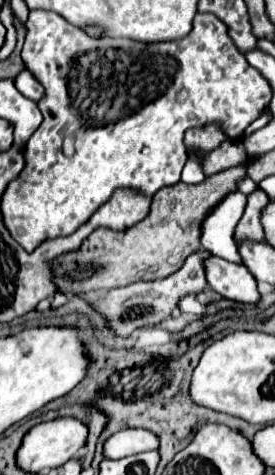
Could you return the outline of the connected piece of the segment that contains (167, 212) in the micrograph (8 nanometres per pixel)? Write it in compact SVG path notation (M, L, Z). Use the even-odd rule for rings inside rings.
M247 162L227 168L219 174L205 178L201 184L187 186L183 182L161 188L153 196L151 214L147 220L115 232L109 228L93 230L81 244L79 250L65 252L51 262L53 284L57 292L67 296L85 294L91 290L111 290L119 286L129 286L139 280L159 280L177 272L185 258L199 248L201 224L205 216L231 192L237 192L237 182L247 176Z

